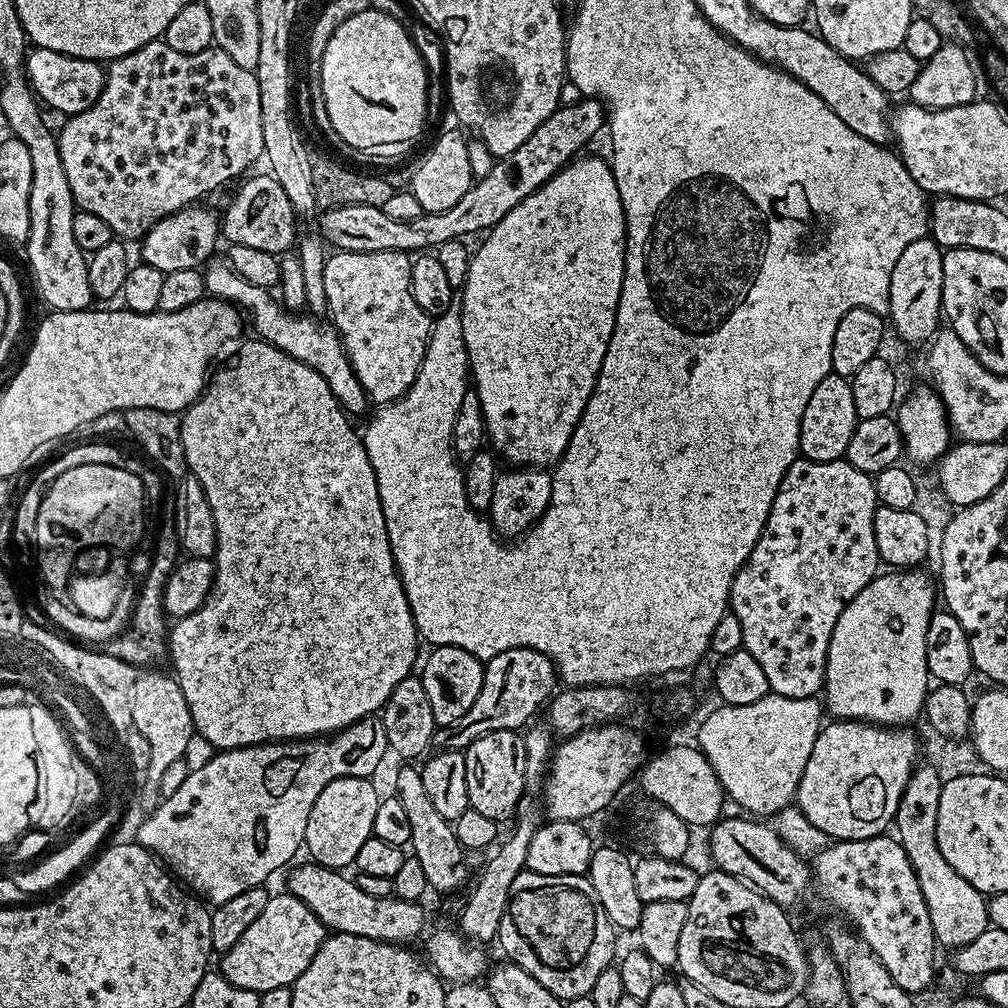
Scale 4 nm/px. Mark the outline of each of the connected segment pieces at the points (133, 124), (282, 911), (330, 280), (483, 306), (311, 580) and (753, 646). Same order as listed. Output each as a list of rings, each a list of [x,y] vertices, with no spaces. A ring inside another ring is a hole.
[[[163,39],[151,40],[146,46],[111,61],[104,73],[102,94],[98,94],[98,98],[86,110],[71,113],[65,120],[68,121],[58,128],[56,141],[58,142],[58,154],[62,156],[62,167],[66,172],[66,182],[70,184],[72,200],[79,211],[98,214],[98,218],[102,218],[102,222],[110,226],[113,237],[125,242],[139,241],[162,218],[203,201],[200,199],[207,192],[222,187],[227,180],[232,180],[235,176],[240,175],[243,177],[248,172],[247,168],[264,155],[262,97],[258,95],[256,73],[253,69],[238,66],[238,62],[230,58],[230,54],[226,54],[215,46],[202,50],[198,54],[181,54],[178,50],[172,49],[169,44],[164,43]]]
[[[287,894],[269,895],[266,910],[258,914],[257,920],[230,946],[228,952],[219,957],[218,971],[231,984],[245,988],[251,992],[274,990],[274,986],[291,986],[314,962],[314,954],[322,946],[326,938],[324,923],[298,898]]]
[[[336,250],[324,261],[327,315],[344,344],[358,382],[362,382],[362,390],[366,390],[369,401],[376,406],[392,404],[407,394],[414,378],[418,378],[428,338],[432,334],[433,317],[424,312],[418,302],[414,302],[414,294],[410,290],[411,269],[412,260],[407,252],[356,253]]]
[[[583,156],[565,164],[555,176],[493,225],[483,237],[485,240],[481,242],[480,249],[472,252],[468,277],[465,278],[462,289],[464,300],[459,301],[462,338],[466,338],[470,380],[482,402],[482,414],[486,418],[488,438],[491,447],[501,457],[504,455],[509,460],[507,463],[512,466],[552,466],[568,449],[570,438],[582,418],[582,410],[586,410],[586,402],[590,402],[590,394],[598,382],[598,374],[602,370],[602,358],[606,358],[606,346],[610,346],[610,334],[614,334],[618,298],[622,294],[624,281],[626,218],[622,210],[622,198],[618,194],[618,182],[614,182],[611,163],[607,159],[599,160],[596,156]]]
[[[251,339],[237,350],[236,357],[225,368],[211,373],[202,395],[186,409],[180,421],[188,471],[202,482],[206,502],[210,502],[210,514],[214,514],[216,554],[212,589],[206,602],[194,614],[171,625],[168,651],[171,671],[186,697],[186,706],[190,706],[195,735],[206,738],[216,750],[271,744],[277,740],[306,740],[341,732],[346,726],[379,713],[390,694],[394,694],[394,686],[413,675],[418,664],[416,623],[390,550],[386,518],[382,518],[382,502],[378,498],[378,478],[374,478],[374,466],[370,466],[361,433],[352,429],[353,421],[338,398],[330,394],[330,386],[318,370],[298,362],[298,358],[290,358],[290,354],[265,340]]]
[[[797,458],[786,470],[782,482],[778,486],[778,494],[774,494],[774,506],[770,506],[770,514],[766,518],[766,526],[754,542],[754,550],[750,550],[750,558],[738,570],[736,577],[732,579],[732,599],[730,610],[742,622],[742,638],[744,648],[750,654],[754,654],[758,666],[766,673],[766,682],[769,689],[777,696],[785,696],[791,700],[813,699],[824,687],[824,675],[826,674],[826,662],[830,650],[830,634],[834,634],[834,622],[846,610],[846,606],[871,580],[875,580],[881,571],[880,555],[878,546],[874,543],[874,514],[878,507],[876,499],[876,481],[871,475],[854,466],[850,466],[847,459],[831,460],[830,462],[818,462],[817,460],[806,460]]]

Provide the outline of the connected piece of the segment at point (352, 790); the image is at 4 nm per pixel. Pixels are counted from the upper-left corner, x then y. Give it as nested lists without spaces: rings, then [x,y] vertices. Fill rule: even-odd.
[[[338,778],[318,794],[318,802],[314,802],[306,822],[303,842],[315,863],[337,870],[347,869],[347,864],[348,867],[355,865],[358,849],[373,835],[374,813],[382,799],[372,783],[368,778]]]

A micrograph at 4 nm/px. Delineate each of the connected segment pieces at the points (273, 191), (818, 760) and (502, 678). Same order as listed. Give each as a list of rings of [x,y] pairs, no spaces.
[[[262,172],[258,176],[252,178],[247,177],[244,183],[229,202],[225,212],[221,217],[221,235],[227,243],[249,246],[256,250],[264,250],[267,253],[274,253],[277,256],[283,252],[289,251],[296,242],[296,229],[294,230],[294,222],[296,223],[296,215],[290,206],[290,198],[283,192],[282,186],[278,180],[271,176],[271,173]]]
[[[833,719],[832,724],[825,723],[821,727],[818,738],[814,742],[814,750],[810,754],[810,762],[806,762],[806,770],[802,770],[802,778],[798,782],[798,790],[796,791],[795,807],[802,810],[802,814],[806,814],[806,818],[810,818],[810,822],[814,822],[814,826],[818,826],[818,830],[822,830],[833,841],[838,840],[865,840],[866,838],[874,838],[889,831],[890,825],[896,819],[896,811],[900,805],[902,794],[906,790],[906,786],[912,777],[912,769],[917,767],[916,760],[916,736],[904,726],[888,727],[877,726],[875,724],[865,724],[862,720],[838,720]]]
[[[529,648],[502,650],[502,654],[484,664],[482,690],[478,690],[474,706],[470,706],[470,710],[466,710],[464,717],[452,727],[437,727],[431,747],[436,750],[463,750],[480,736],[491,732],[523,729],[529,723],[527,720],[552,699],[557,688],[558,673],[549,656]]]

